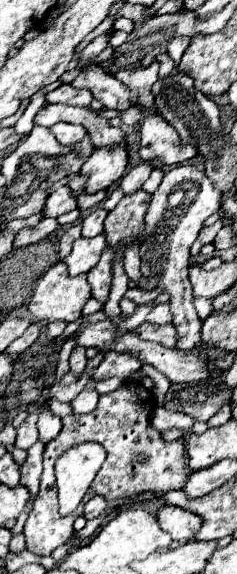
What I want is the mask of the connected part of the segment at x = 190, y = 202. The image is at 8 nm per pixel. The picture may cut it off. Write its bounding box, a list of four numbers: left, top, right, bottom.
[140,165,220,353]

